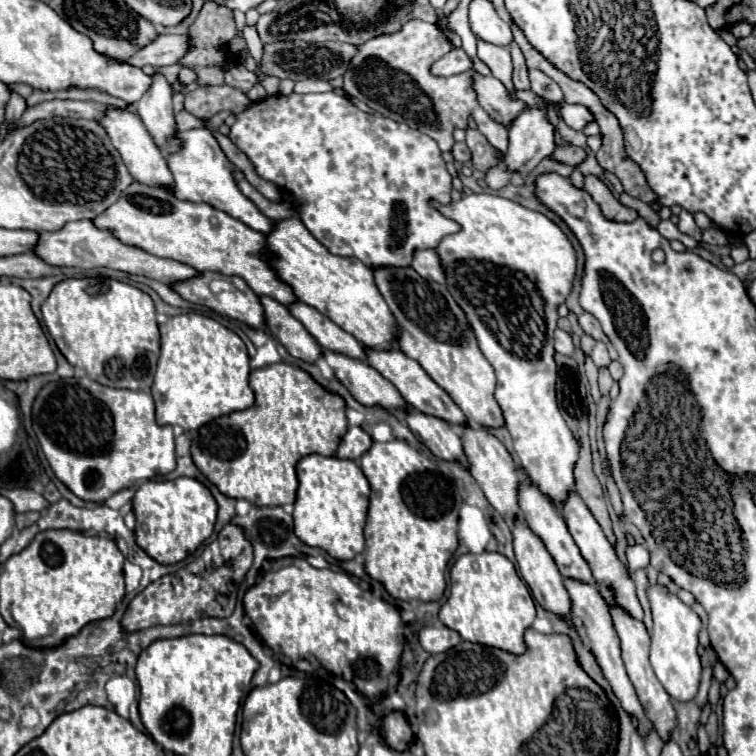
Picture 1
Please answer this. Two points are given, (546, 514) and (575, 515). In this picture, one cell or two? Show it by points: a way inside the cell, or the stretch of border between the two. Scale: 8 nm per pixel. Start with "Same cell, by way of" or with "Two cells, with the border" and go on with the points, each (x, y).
Two cells, with the border (560, 509), (572, 539), (574, 539), (578, 549), (580, 549), (582, 557), (590, 565), (593, 582)

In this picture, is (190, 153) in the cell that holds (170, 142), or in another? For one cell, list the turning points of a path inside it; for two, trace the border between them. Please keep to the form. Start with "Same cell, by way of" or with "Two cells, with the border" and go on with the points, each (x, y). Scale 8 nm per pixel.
Two cells, with the border (165, 155), (173, 155), (174, 153), (180, 151), (180, 149), (182, 148), (183, 141), (182, 138), (179, 136), (179, 132)

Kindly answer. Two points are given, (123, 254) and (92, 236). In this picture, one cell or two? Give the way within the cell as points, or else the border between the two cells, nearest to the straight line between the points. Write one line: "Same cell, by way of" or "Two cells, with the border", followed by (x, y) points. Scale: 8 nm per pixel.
Same cell, by way of (106, 246)

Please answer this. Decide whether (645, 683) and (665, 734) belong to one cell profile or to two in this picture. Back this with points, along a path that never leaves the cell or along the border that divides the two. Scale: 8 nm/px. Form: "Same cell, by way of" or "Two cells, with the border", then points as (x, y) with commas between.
Same cell, by way of (656, 707)

